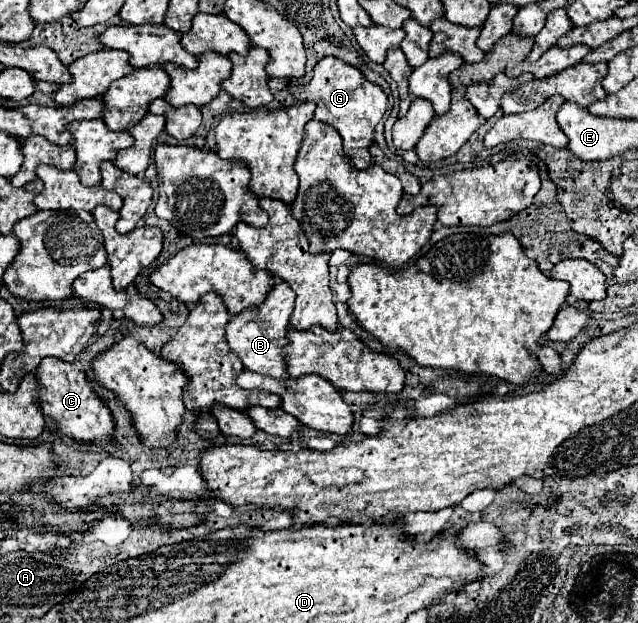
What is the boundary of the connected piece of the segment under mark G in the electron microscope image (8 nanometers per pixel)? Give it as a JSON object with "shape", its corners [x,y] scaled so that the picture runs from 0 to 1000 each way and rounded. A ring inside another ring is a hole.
{"shape":[[[509,91],[494,104],[487,130],[475,140],[462,140],[456,149],[469,165],[478,165],[478,162],[497,165],[494,191],[531,210],[538,223],[541,249],[550,255],[550,262],[560,271],[575,271],[582,265],[578,236],[585,230],[585,210],[607,172],[607,152],[594,136],[578,133],[569,124],[569,117],[553,104],[544,104],[528,91]]]}

